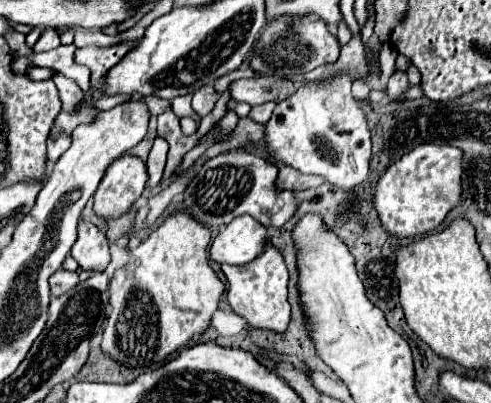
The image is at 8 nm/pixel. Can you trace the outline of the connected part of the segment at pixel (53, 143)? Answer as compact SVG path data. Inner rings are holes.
M59 134L57 138L47 138L47 160L49 162L57 162L61 158L61 154L71 146L71 140L67 134Z

